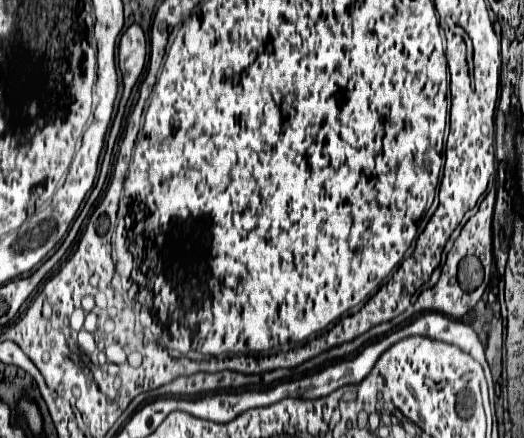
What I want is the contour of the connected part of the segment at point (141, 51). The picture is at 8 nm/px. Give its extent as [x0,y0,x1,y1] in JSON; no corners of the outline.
[119,24,147,94]

